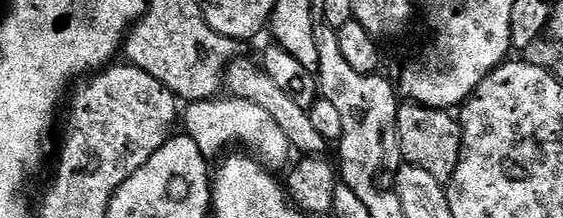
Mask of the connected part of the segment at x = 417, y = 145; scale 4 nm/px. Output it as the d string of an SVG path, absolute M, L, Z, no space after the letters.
M399 104L396 131L405 164L420 167L420 171L428 171L432 179L449 183L460 163L462 150L462 127L459 118L453 112L433 109L427 105Z

